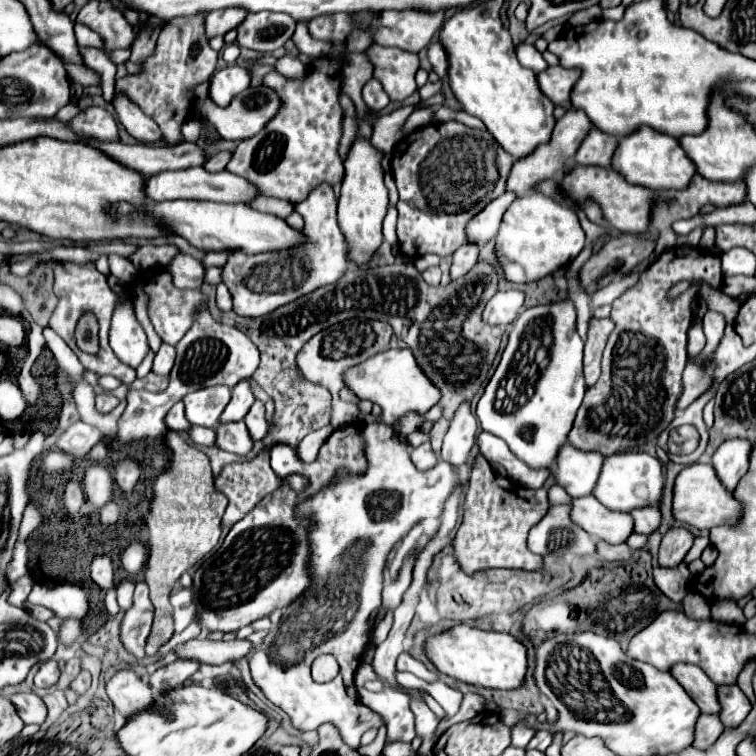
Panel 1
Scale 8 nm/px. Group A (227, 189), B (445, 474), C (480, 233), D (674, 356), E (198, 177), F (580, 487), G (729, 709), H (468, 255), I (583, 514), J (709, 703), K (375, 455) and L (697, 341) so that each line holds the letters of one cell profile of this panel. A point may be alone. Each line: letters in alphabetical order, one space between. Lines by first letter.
A E
B K
C
D
F
G
H
I
J
L

